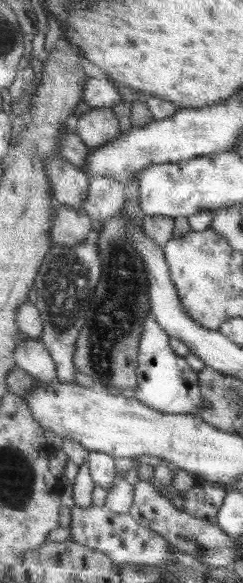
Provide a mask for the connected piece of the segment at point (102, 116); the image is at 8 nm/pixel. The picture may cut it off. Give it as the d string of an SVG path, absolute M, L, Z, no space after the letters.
M91 107L79 117L75 132L89 148L101 148L119 137L120 124L111 108Z

